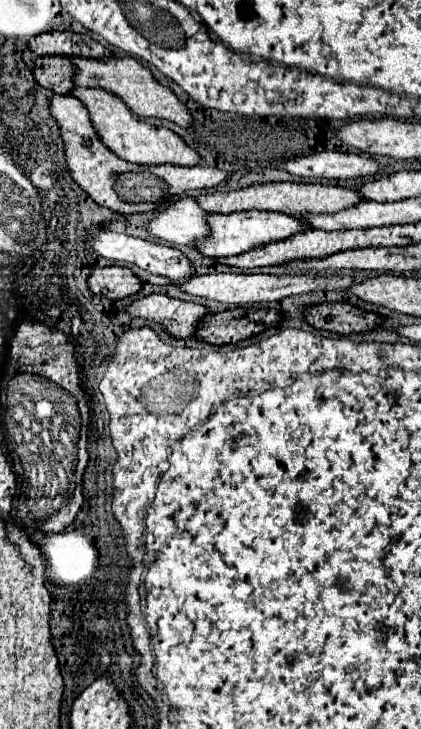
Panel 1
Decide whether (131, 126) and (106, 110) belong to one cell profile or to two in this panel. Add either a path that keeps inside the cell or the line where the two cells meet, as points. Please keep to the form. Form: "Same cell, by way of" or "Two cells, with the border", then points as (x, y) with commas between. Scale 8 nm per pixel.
Same cell, by way of (114, 124)

